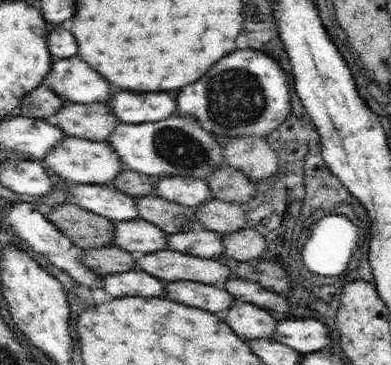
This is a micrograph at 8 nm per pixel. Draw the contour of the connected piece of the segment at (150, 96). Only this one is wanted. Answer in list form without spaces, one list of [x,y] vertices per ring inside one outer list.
[[[113,93],[109,109],[125,123],[145,123],[167,119],[175,111],[175,99],[169,93]]]

